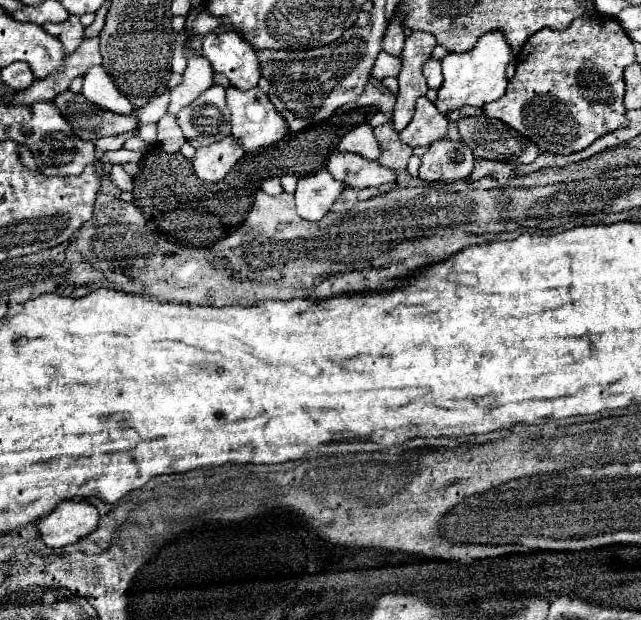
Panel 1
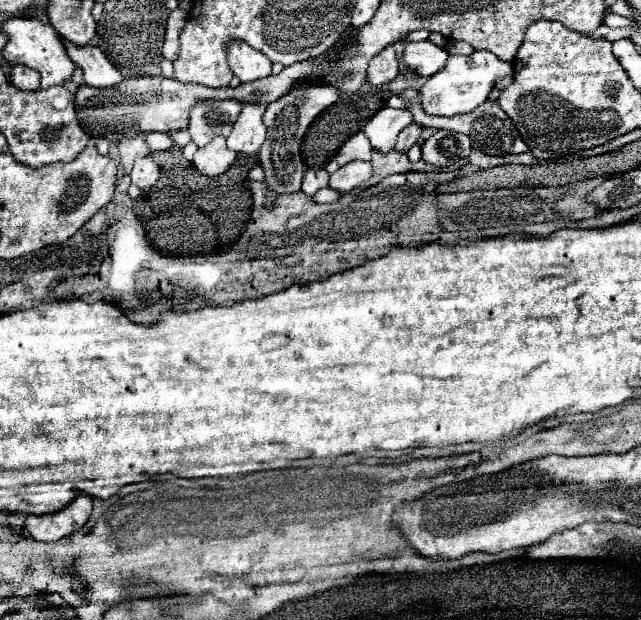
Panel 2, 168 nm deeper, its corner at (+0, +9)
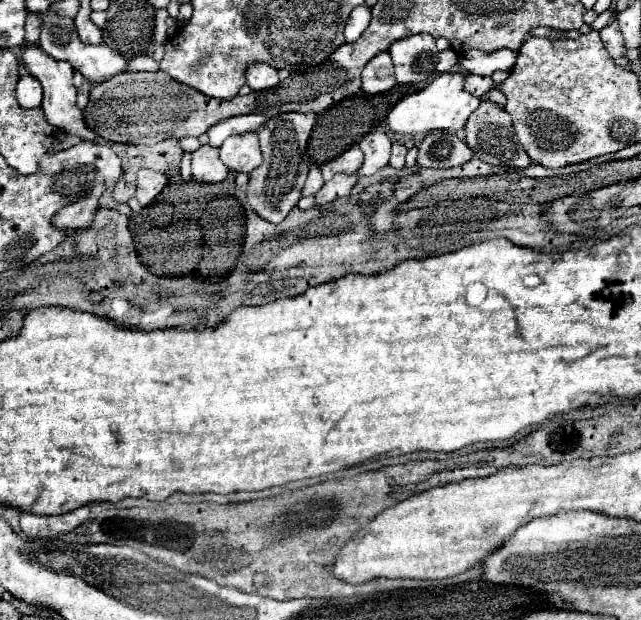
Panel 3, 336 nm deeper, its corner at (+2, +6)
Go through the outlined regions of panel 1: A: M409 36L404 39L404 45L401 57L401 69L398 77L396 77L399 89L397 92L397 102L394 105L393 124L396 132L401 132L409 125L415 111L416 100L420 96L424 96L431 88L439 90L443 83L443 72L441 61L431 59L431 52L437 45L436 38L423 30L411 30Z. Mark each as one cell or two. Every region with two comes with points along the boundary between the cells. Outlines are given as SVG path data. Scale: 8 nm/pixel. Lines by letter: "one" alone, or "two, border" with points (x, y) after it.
A: two, border (430, 59), (423, 65), (422, 69), (423, 77), (429, 88)

